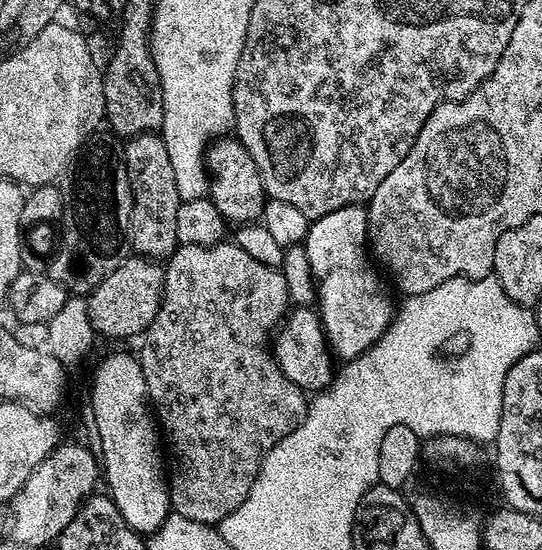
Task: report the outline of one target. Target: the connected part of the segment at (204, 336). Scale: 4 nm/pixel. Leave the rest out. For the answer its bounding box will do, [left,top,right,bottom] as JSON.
[138,239,309,526]

